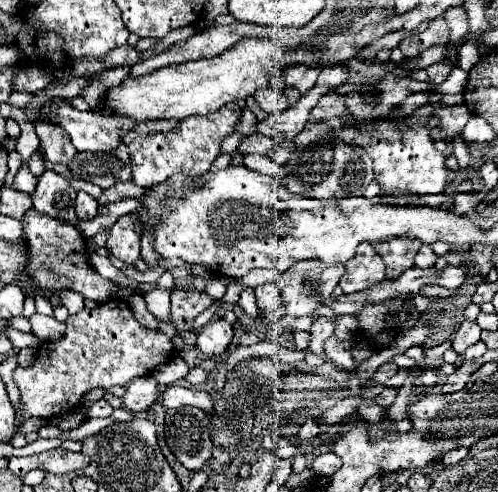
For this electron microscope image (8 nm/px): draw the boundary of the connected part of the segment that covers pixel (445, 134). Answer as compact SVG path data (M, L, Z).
M432 94L428 98L428 104L432 104L434 108L432 114L440 120L436 128L442 132L442 138L446 142L452 142L456 136L460 136L462 128L466 126L468 118L472 116L472 112L466 106L444 106L438 94Z

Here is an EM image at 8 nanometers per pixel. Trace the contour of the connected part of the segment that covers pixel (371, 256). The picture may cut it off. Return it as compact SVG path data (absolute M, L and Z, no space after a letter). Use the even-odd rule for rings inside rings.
M370 242L358 246L358 252L352 260L344 264L346 274L340 280L340 288L344 294L354 294L364 288L370 288L384 280L384 260L374 252Z

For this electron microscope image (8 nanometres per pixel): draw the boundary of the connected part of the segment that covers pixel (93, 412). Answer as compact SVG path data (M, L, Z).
M98 400L98 402L94 402L94 404L90 406L88 416L90 416L90 418L96 418L96 416L110 416L112 410L114 410L114 408L112 408L106 400Z

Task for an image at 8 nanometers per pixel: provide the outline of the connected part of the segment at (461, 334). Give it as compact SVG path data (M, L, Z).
M464 320L464 322L460 324L460 328L458 328L458 332L456 332L454 342L452 342L454 352L462 354L468 346L476 344L476 342L480 340L480 332L482 332L482 330L480 330L480 326L478 326L476 320Z

